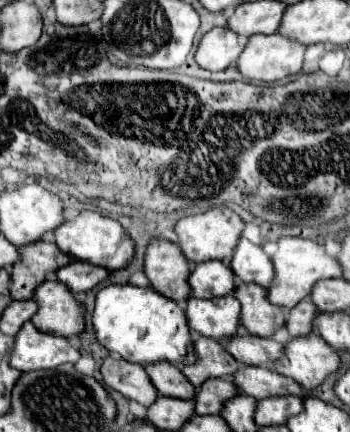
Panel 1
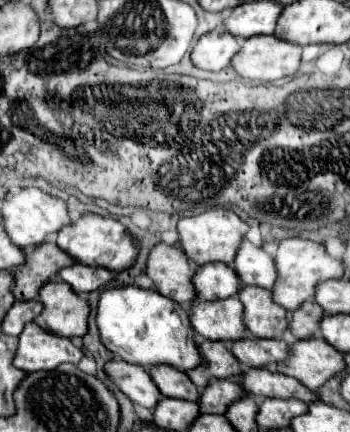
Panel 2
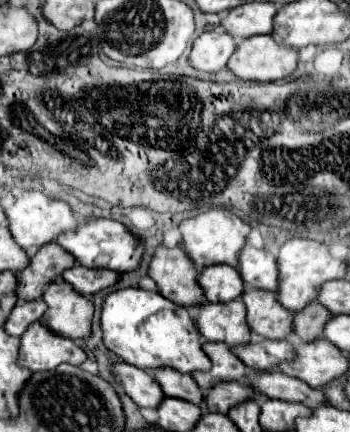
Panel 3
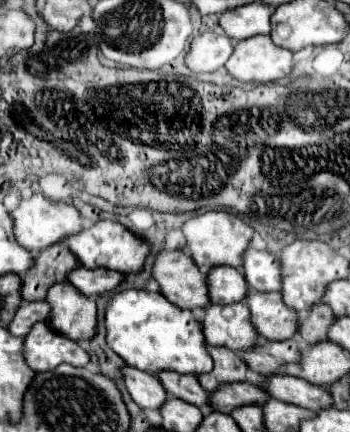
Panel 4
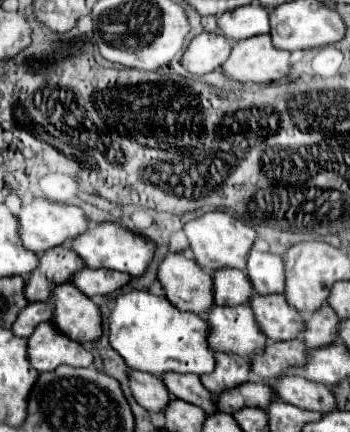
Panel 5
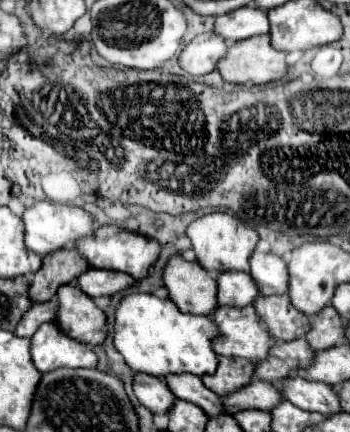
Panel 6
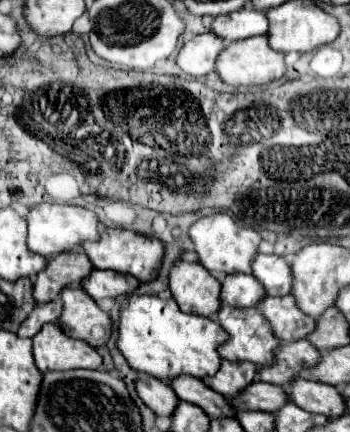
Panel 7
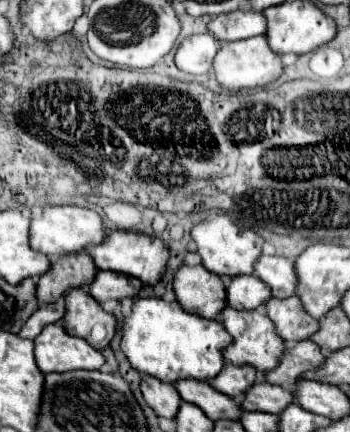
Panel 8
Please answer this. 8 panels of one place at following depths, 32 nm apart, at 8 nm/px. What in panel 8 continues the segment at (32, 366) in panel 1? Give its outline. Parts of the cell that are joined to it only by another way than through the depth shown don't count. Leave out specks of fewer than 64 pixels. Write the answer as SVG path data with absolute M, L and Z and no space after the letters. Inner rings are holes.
M50 324L34 340L36 364L44 374L70 370L98 370L104 356L94 350L84 338L70 336L62 324Z

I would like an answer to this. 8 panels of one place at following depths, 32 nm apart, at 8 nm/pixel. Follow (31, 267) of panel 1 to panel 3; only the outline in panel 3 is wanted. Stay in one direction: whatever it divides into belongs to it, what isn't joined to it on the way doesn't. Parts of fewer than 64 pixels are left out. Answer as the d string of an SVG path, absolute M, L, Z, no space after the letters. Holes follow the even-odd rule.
M52 242L42 246L30 260L30 266L18 274L18 298L20 300L38 300L44 294L44 288L62 278L62 272L72 268L76 258Z

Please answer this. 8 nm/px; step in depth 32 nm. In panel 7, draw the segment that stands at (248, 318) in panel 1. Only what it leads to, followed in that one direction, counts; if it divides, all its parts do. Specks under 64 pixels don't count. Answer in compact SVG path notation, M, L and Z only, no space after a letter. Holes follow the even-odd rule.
M268 296L258 304L258 308L272 324L274 334L286 344L292 340L306 338L308 332L312 332L312 328L316 328L316 320L310 318L308 314L300 312L300 308L296 308L296 300L292 300L292 296L284 296L284 298Z

